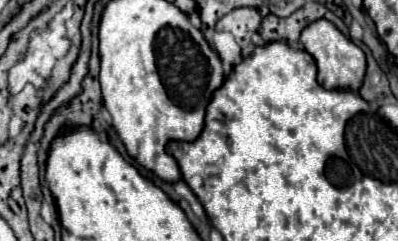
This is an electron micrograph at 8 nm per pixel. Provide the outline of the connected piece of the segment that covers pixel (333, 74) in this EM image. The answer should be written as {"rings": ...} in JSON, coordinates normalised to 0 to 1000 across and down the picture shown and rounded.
{"rings":[[[789,83],[779,108],[769,108],[759,124],[754,174],[764,191],[764,207],[774,224],[784,224],[784,241],[794,249],[799,274],[799,340],[834,373],[834,365],[854,365],[854,373],[884,373],[899,382],[910,332],[915,332],[915,290],[920,290],[920,232],[915,216],[879,174],[834,91],[824,83]]]}

